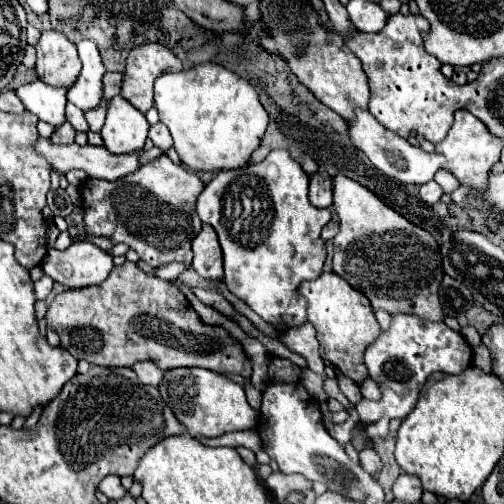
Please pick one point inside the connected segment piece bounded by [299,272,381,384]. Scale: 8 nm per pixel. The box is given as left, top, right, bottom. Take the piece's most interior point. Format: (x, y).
(345, 322)

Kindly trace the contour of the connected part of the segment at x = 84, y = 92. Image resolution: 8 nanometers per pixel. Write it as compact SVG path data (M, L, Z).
M83 40L77 44L79 58L83 62L83 70L67 92L67 100L73 102L81 110L93 110L103 100L103 74L105 66L101 62L99 50L91 40Z

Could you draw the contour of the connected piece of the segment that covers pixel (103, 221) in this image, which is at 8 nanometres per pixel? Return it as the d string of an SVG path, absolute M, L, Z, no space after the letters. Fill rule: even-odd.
M165 154L129 176L125 178L125 184L95 178L87 180L83 188L87 232L105 236L115 244L127 244L153 268L165 266L169 262L183 262L185 266L191 266L191 240L201 230L195 202L203 192L203 182L183 166L173 164Z

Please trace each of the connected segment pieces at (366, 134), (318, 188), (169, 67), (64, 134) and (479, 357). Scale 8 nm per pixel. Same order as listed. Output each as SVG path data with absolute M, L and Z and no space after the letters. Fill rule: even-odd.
M355 108L355 118L347 122L347 134L353 140L355 148L365 152L375 168L379 168L385 176L391 176L405 184L425 184L427 180L433 180L443 162L443 156L439 156L437 152L425 152L419 146L411 146L405 138L381 126L377 118L365 108Z
M325 172L309 176L309 200L317 208L329 208L333 204L333 184Z
M145 44L135 48L127 58L121 96L139 112L153 106L153 82L165 72L181 72L181 60L161 44Z
M69 122L61 124L61 126L55 130L55 134L51 136L51 142L53 142L53 144L71 144L73 140L75 140L75 130L73 130L73 126L71 126Z
M483 344L473 350L473 366L479 366L481 370L491 372L491 356L489 356L489 350Z

